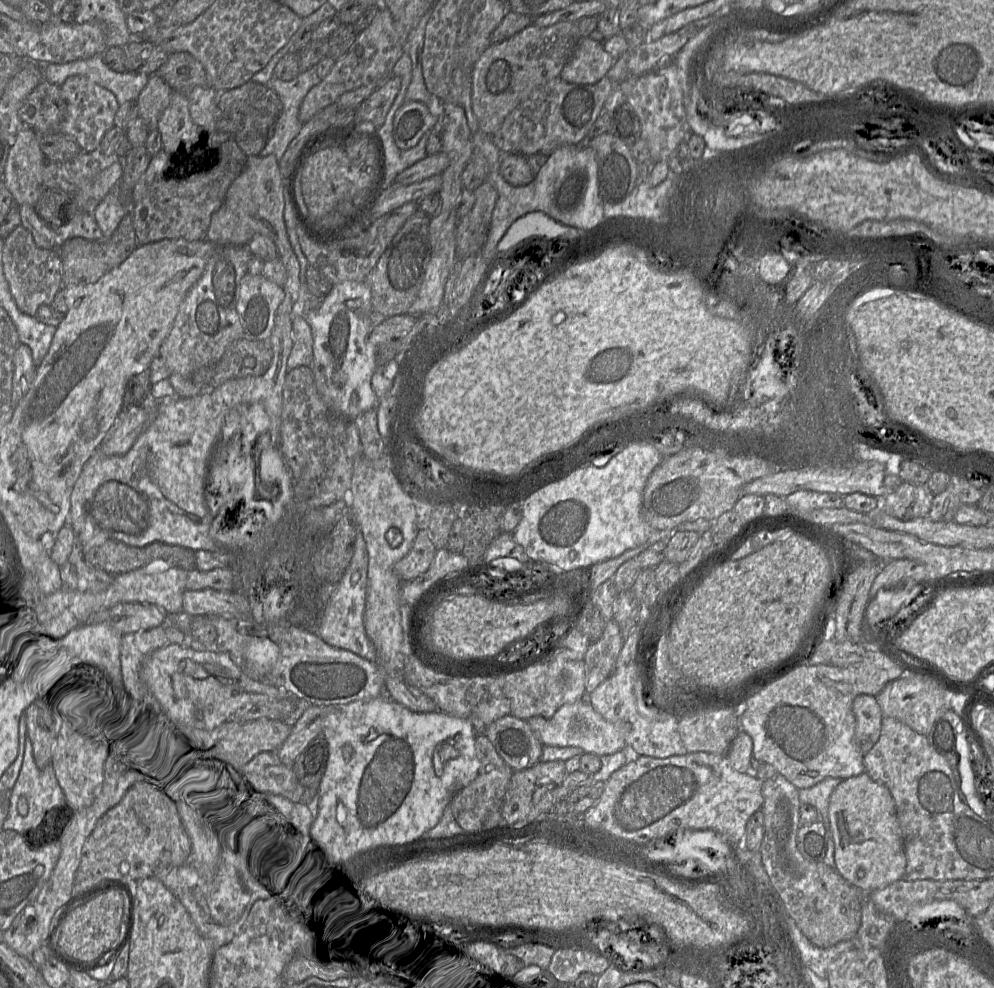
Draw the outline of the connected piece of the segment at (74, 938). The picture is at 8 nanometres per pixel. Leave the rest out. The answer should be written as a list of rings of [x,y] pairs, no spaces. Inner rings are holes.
[[[110,890],[74,909],[57,929],[54,942],[63,953],[82,961],[95,961],[127,935],[130,899],[121,890]]]

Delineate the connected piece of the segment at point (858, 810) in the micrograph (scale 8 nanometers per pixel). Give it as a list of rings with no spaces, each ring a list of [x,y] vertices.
[[[866,772],[842,780],[830,796],[828,812],[835,868],[850,885],[863,892],[872,892],[902,879],[906,868],[903,832],[894,799],[884,783],[872,779]]]

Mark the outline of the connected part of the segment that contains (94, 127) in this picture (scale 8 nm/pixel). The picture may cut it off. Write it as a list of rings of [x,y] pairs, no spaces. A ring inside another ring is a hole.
[[[71,76],[60,86],[65,101],[65,117],[59,123],[59,133],[71,136],[83,152],[94,153],[105,133],[114,127],[119,108],[115,95],[84,76]]]

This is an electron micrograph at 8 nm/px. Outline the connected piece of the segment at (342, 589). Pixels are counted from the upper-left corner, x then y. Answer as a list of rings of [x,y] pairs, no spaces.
[[[357,527],[355,549],[342,578],[337,583],[327,583],[320,588],[315,607],[321,609],[320,623],[312,628],[327,644],[351,651],[358,656],[377,662],[377,651],[364,628],[364,611],[367,596],[368,552],[362,532]]]

